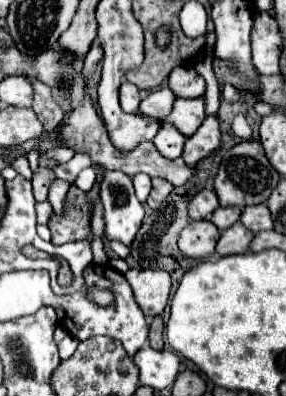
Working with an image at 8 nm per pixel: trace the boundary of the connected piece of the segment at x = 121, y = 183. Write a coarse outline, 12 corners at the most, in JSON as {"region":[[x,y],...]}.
{"region":[[106,173],[100,187],[106,239],[130,245],[144,219],[132,177]]}

